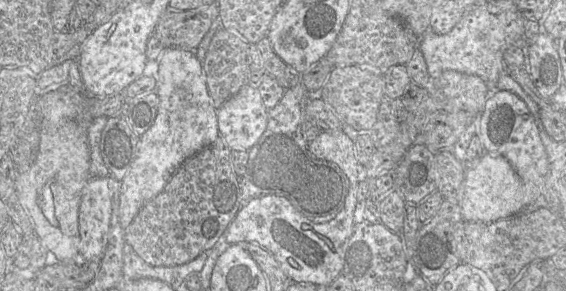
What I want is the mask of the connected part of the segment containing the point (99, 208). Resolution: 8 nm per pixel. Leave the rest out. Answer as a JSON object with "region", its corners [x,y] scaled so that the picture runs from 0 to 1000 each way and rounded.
{"region":[[[159,612],[147,653],[140,718],[140,866],[145,893],[184,880],[198,732],[191,612]]]}

